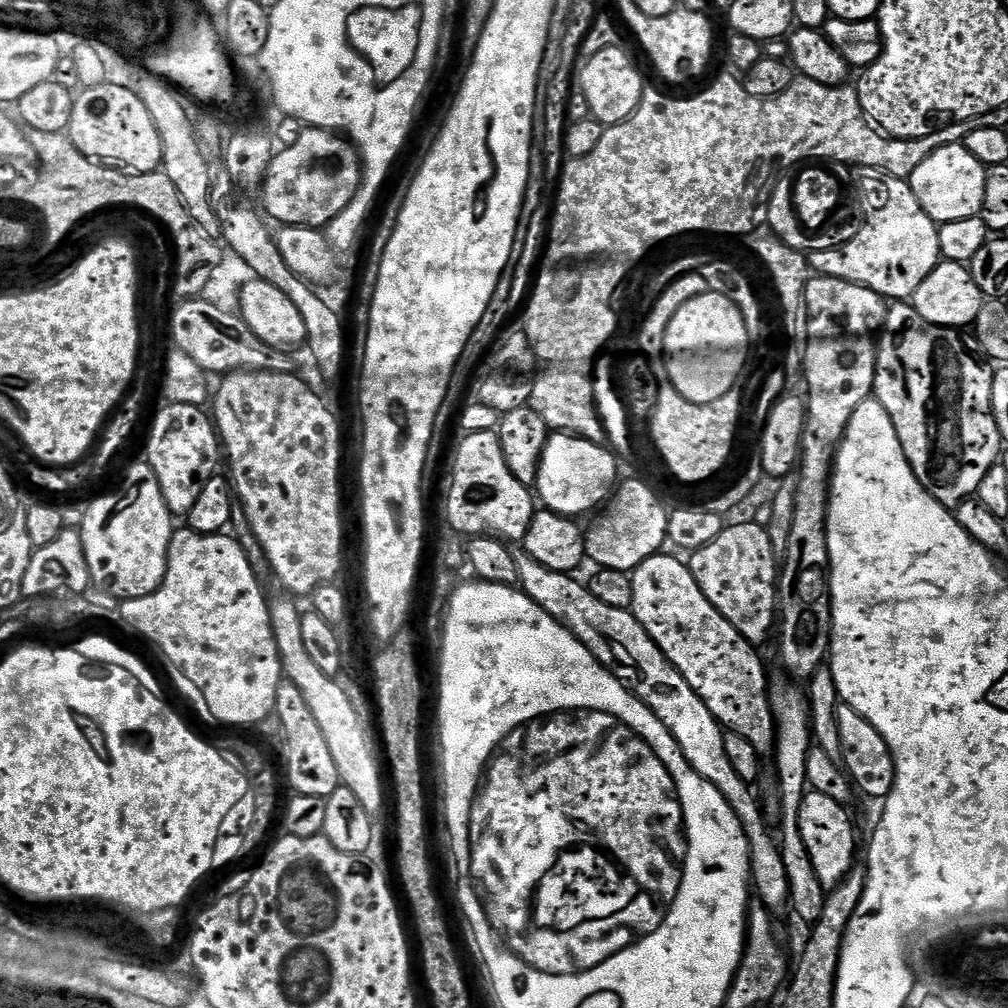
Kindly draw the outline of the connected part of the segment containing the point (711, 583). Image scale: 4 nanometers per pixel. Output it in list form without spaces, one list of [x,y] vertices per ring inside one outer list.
[[[751,522],[726,526],[710,546],[691,553],[687,565],[710,606],[714,606],[746,642],[753,646],[767,642],[778,620],[778,558],[774,546],[770,546],[768,529]]]

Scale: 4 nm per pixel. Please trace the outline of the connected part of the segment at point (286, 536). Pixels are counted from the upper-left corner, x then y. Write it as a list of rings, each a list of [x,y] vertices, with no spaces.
[[[235,371],[225,375],[219,382],[220,393],[215,393],[216,412],[214,411],[214,423],[220,437],[223,455],[229,460],[227,471],[230,473],[231,483],[234,485],[235,495],[238,497],[238,504],[244,507],[244,516],[272,567],[272,572],[284,588],[285,593],[293,597],[311,597],[312,593],[323,588],[325,584],[331,584],[340,572],[340,559],[344,556],[344,524],[340,521],[340,424],[337,414],[327,409],[325,397],[319,395],[308,384],[299,380],[299,375],[288,375],[286,373],[268,371]]]

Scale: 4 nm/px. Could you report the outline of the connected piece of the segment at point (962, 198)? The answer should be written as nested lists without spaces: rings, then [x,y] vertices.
[[[963,143],[947,144],[934,150],[934,154],[926,158],[926,162],[919,164],[910,183],[914,198],[918,198],[922,210],[926,210],[928,217],[937,226],[959,222],[980,215],[982,194],[986,194],[986,165],[974,158],[974,154],[970,154]]]

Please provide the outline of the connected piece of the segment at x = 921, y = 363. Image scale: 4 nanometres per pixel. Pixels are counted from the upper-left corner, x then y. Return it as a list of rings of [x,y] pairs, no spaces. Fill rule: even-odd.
[[[896,302],[887,309],[884,317],[884,327],[879,333],[878,347],[876,349],[876,387],[874,389],[874,399],[884,407],[886,414],[890,414],[890,422],[894,422],[894,430],[898,430],[898,442],[902,442],[902,450],[906,454],[906,462],[914,470],[918,482],[922,482],[924,489],[938,502],[945,504],[950,510],[954,510],[959,504],[975,497],[978,486],[982,486],[982,478],[986,478],[988,471],[1001,459],[1000,446],[1002,446],[998,422],[995,421],[995,414],[992,412],[991,384],[994,373],[993,369],[988,369],[984,365],[986,360],[980,348],[972,346],[972,349],[968,349],[964,345],[963,338],[960,336],[963,335],[957,329],[934,326],[930,322],[926,322],[926,318],[922,318],[922,314],[918,314],[918,310],[914,310],[911,303]]]

